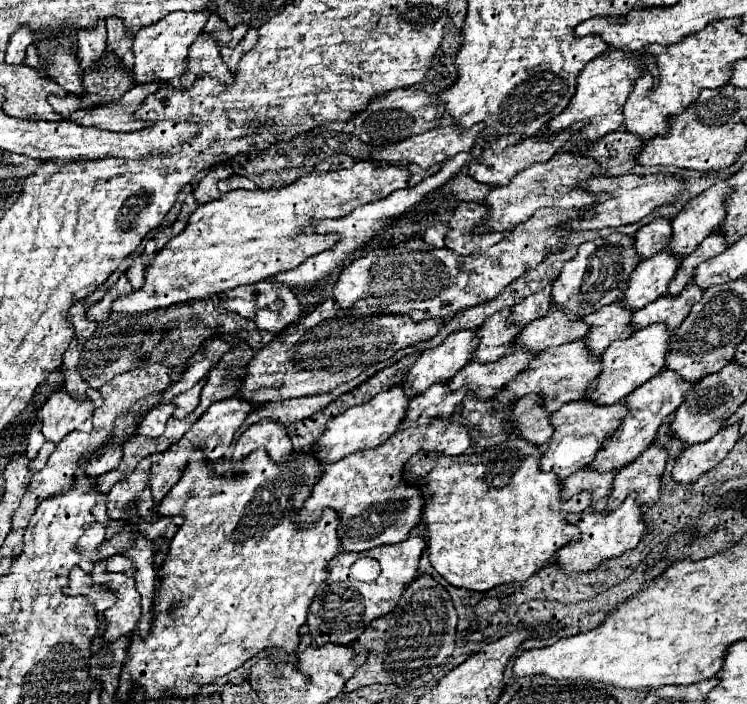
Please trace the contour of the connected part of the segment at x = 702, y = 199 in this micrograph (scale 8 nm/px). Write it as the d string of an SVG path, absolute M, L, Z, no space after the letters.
M726 182L714 184L698 198L692 198L684 212L680 212L672 220L672 238L668 248L680 256L686 258L696 250L696 246L708 236L708 232L716 232L718 224L724 220L726 208L724 208L724 196L730 192Z

